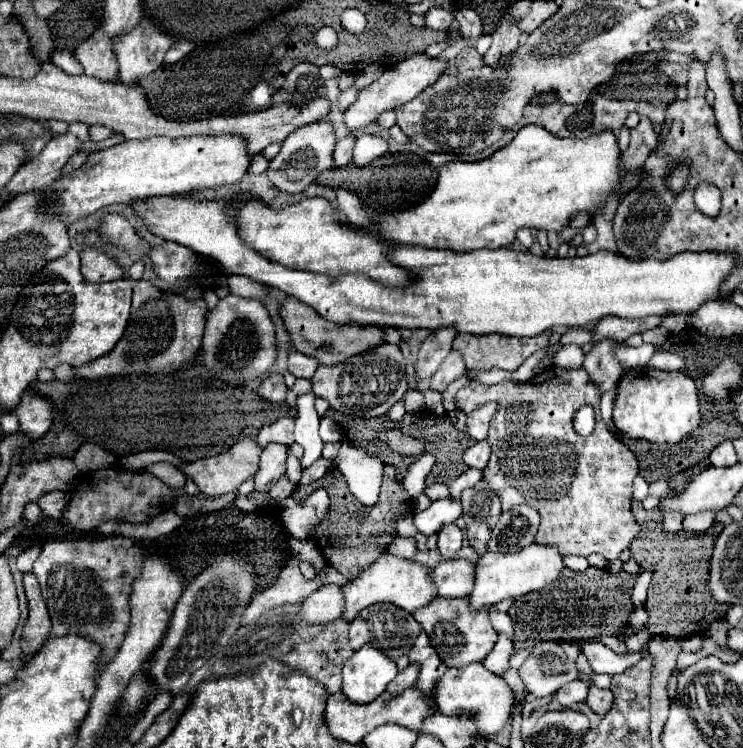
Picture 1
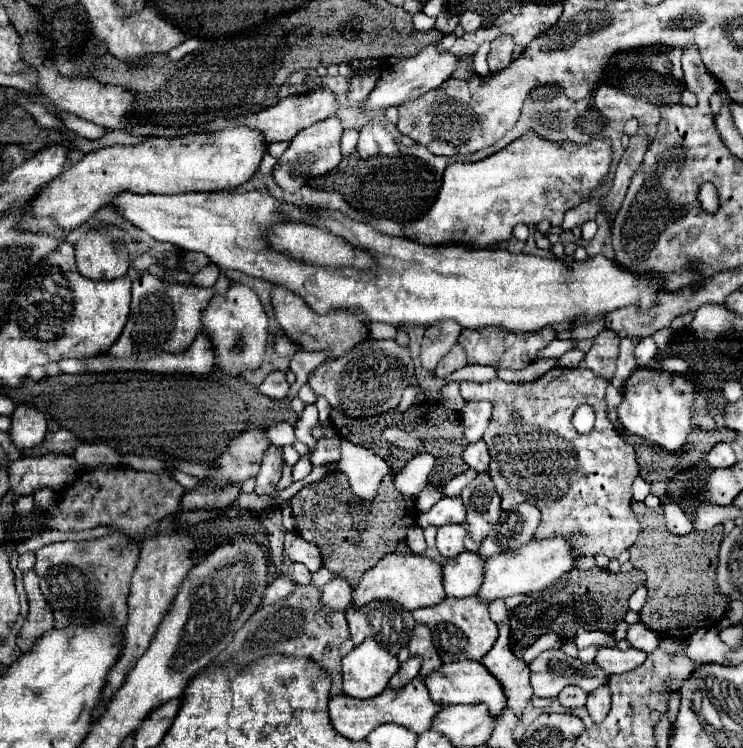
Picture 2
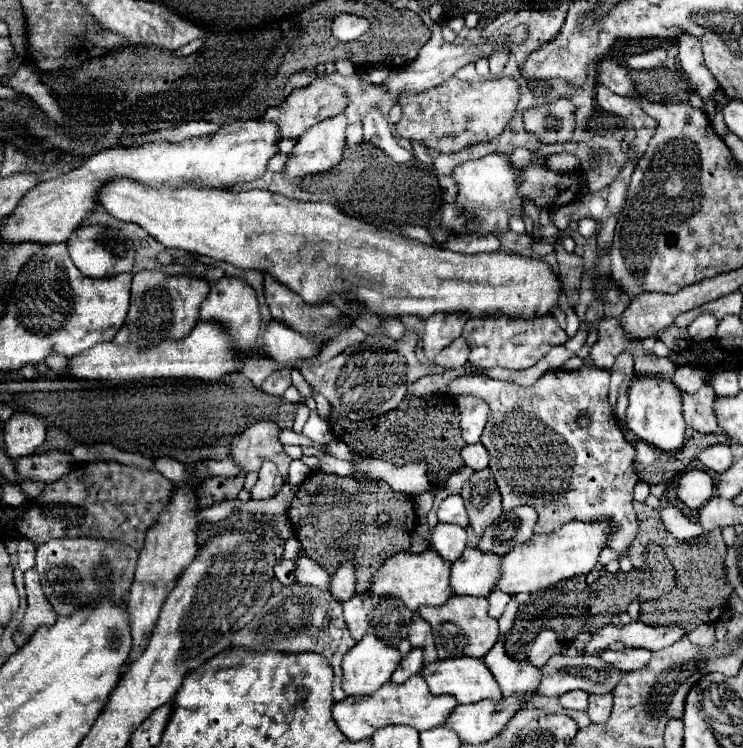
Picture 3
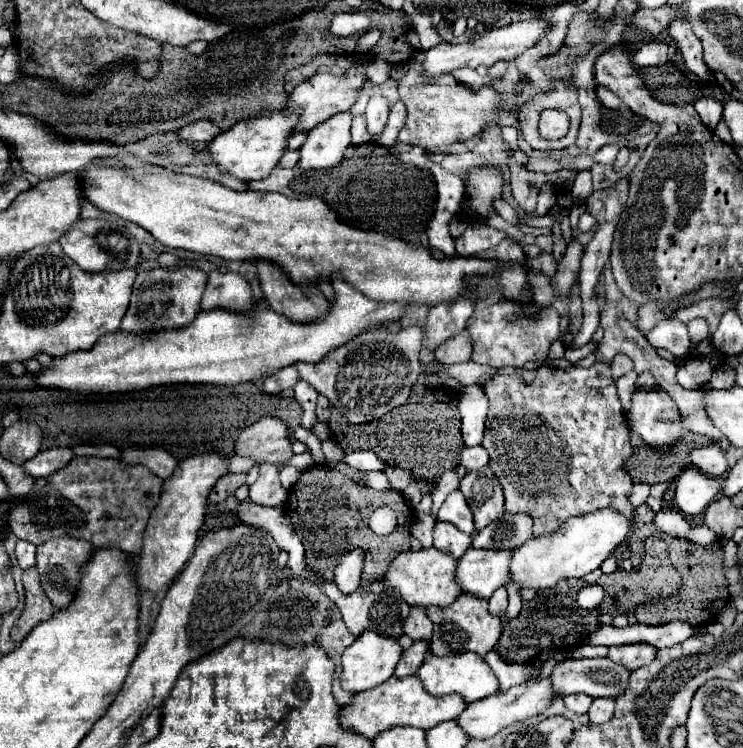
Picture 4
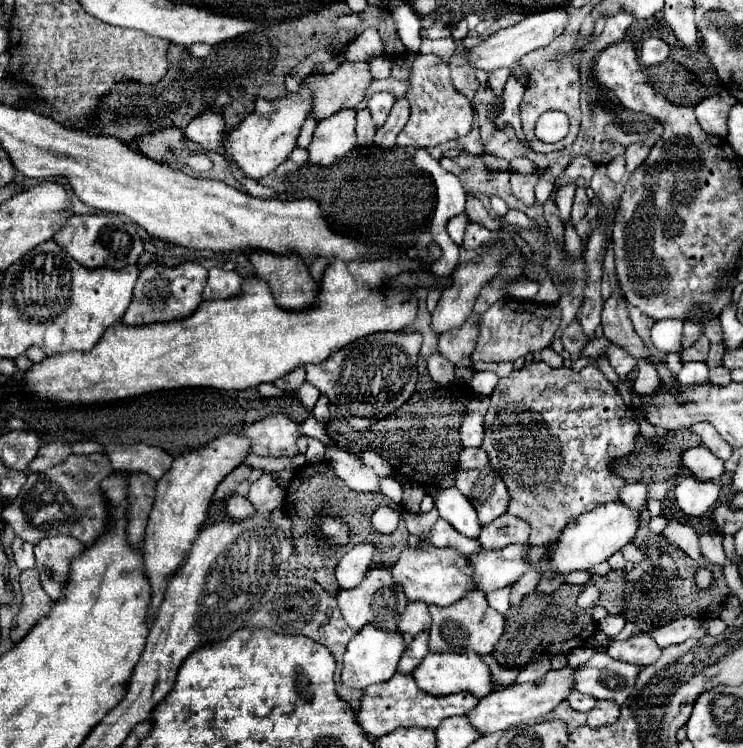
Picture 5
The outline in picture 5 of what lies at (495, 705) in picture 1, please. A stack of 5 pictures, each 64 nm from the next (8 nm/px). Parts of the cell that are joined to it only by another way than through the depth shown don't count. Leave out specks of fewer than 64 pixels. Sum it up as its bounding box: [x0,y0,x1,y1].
[412,652,492,698]

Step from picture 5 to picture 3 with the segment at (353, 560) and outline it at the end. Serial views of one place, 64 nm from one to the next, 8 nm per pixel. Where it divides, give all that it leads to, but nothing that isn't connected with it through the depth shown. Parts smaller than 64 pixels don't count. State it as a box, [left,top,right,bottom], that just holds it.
[330,564,356,602]

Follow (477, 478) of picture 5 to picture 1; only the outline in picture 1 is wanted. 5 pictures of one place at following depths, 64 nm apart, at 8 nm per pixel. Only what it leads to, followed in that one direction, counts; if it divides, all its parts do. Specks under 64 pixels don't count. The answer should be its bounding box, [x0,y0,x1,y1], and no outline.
[462,480,500,556]

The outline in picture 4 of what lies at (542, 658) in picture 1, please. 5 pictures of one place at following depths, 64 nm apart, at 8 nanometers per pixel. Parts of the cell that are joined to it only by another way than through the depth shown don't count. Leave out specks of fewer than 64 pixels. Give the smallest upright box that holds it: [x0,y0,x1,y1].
[550,658,630,698]

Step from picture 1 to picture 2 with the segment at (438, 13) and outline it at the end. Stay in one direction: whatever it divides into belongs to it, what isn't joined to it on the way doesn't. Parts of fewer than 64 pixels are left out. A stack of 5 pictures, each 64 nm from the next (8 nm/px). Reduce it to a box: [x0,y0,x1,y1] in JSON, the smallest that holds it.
[436,10,458,34]

